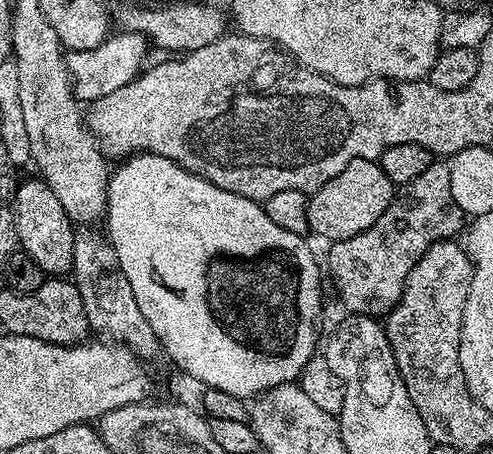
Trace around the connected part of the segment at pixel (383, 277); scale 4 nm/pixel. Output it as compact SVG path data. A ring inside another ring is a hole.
M436 159L430 167L426 167L426 171L422 171L422 175L418 175L418 179L414 179L409 185L403 186L393 196L390 207L386 207L384 214L378 219L378 223L374 223L370 227L366 227L366 231L362 231L358 235L354 235L350 239L342 239L341 241L333 241L327 246L328 248L328 269L326 265L326 273L332 276L332 281L336 284L336 293L340 296L342 304L348 308L347 312L352 315L359 315L361 317L375 317L377 319L383 318L397 303L400 301L400 296L404 290L406 279L410 275L410 271L414 271L414 267L418 263L418 259L422 259L422 255L434 243L439 241L446 241L457 236L456 232L463 230L466 225L466 215L458 207L458 203L454 203L454 194L450 191L450 164L447 160Z

